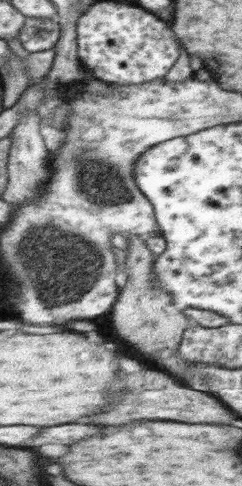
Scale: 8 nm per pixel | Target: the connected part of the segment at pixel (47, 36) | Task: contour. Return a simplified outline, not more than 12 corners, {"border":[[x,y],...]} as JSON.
{"border":[[27,17],[20,32],[29,53],[55,50],[58,19]]}

